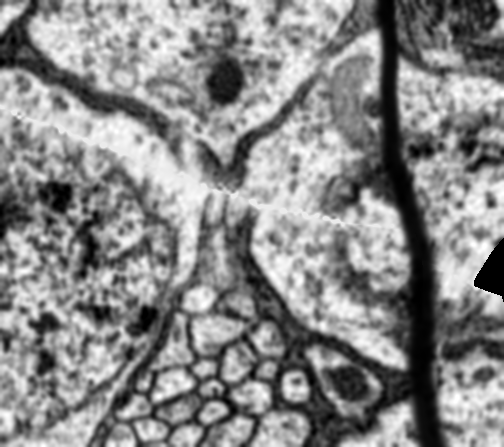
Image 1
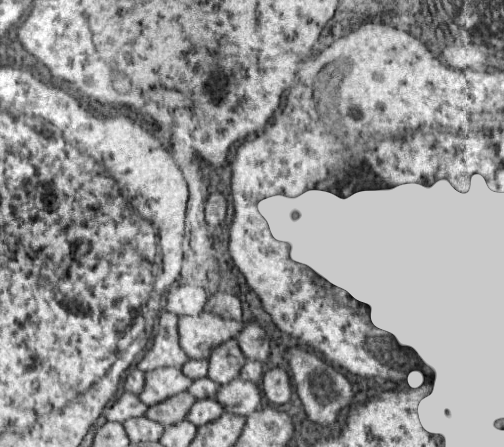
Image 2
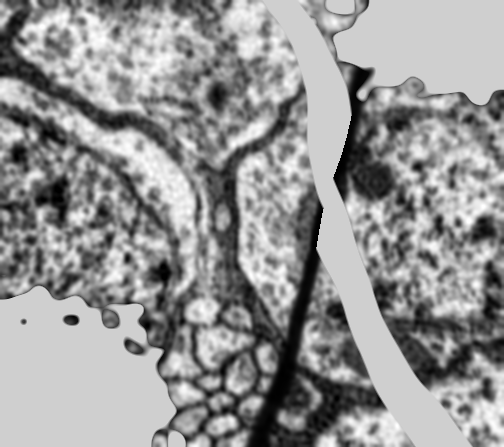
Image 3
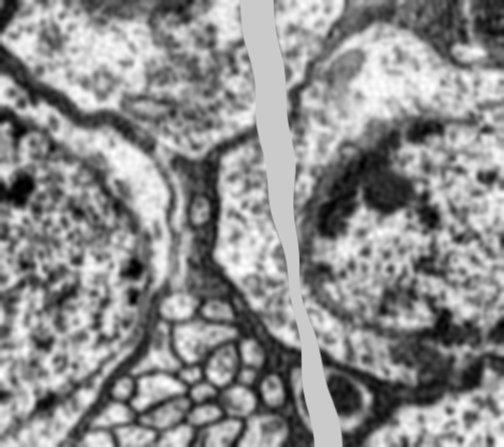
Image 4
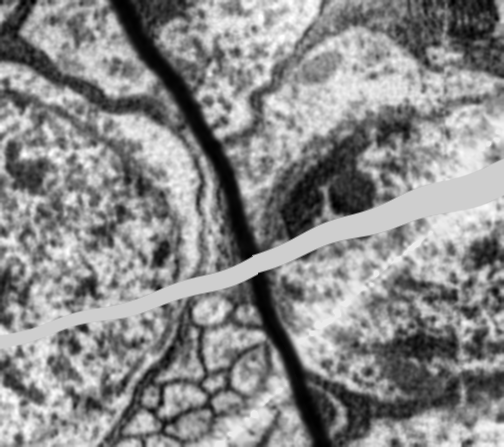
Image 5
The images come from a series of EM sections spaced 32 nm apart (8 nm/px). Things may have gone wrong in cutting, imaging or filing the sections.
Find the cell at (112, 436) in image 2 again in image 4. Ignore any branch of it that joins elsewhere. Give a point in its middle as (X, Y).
(96, 445)

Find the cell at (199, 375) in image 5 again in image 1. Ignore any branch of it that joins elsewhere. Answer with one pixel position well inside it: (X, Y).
(175, 352)

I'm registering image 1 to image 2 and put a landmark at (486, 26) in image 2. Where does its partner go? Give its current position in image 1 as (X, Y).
(470, 25)

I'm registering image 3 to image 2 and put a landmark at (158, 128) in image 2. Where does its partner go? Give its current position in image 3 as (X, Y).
(165, 136)

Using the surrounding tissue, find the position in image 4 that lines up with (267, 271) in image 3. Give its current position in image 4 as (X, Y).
(253, 262)

